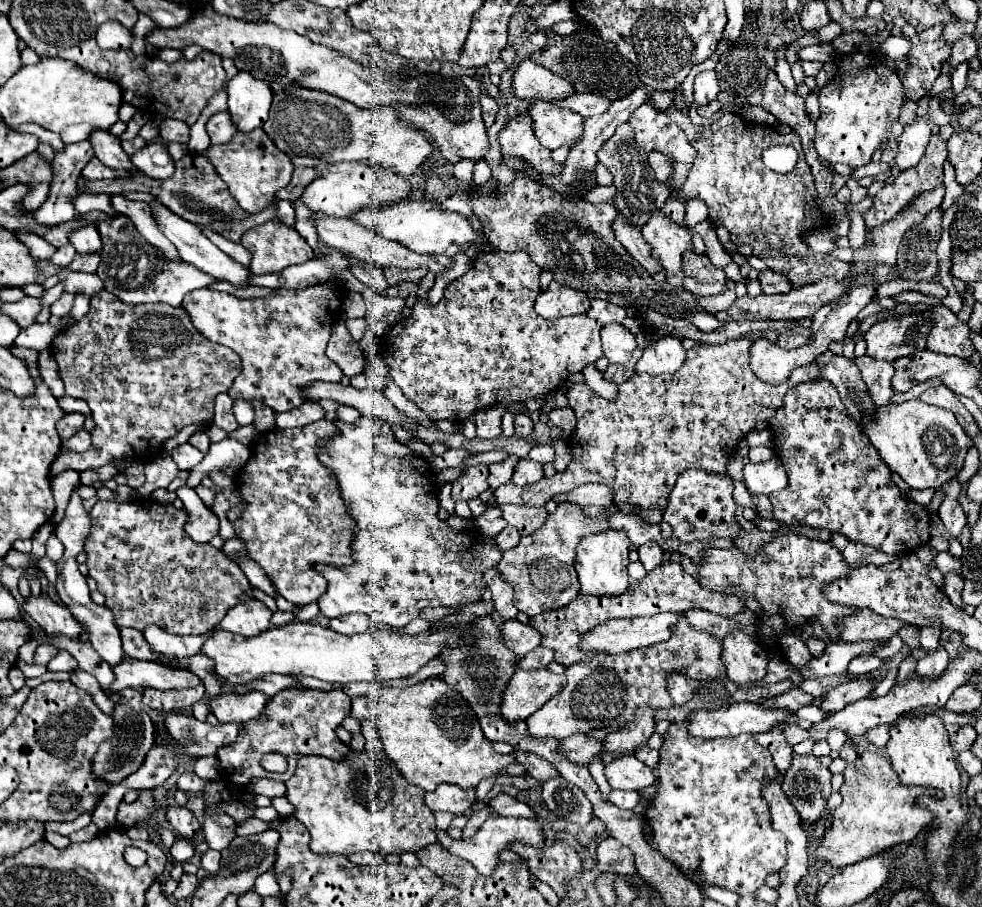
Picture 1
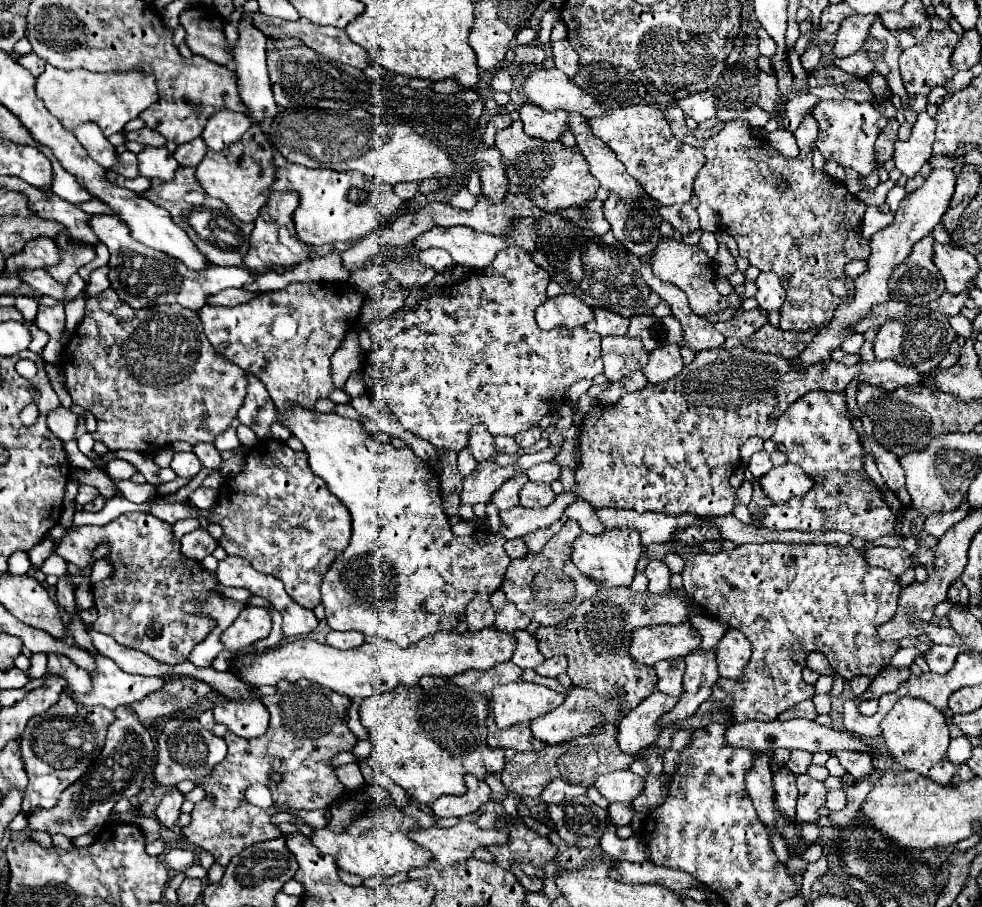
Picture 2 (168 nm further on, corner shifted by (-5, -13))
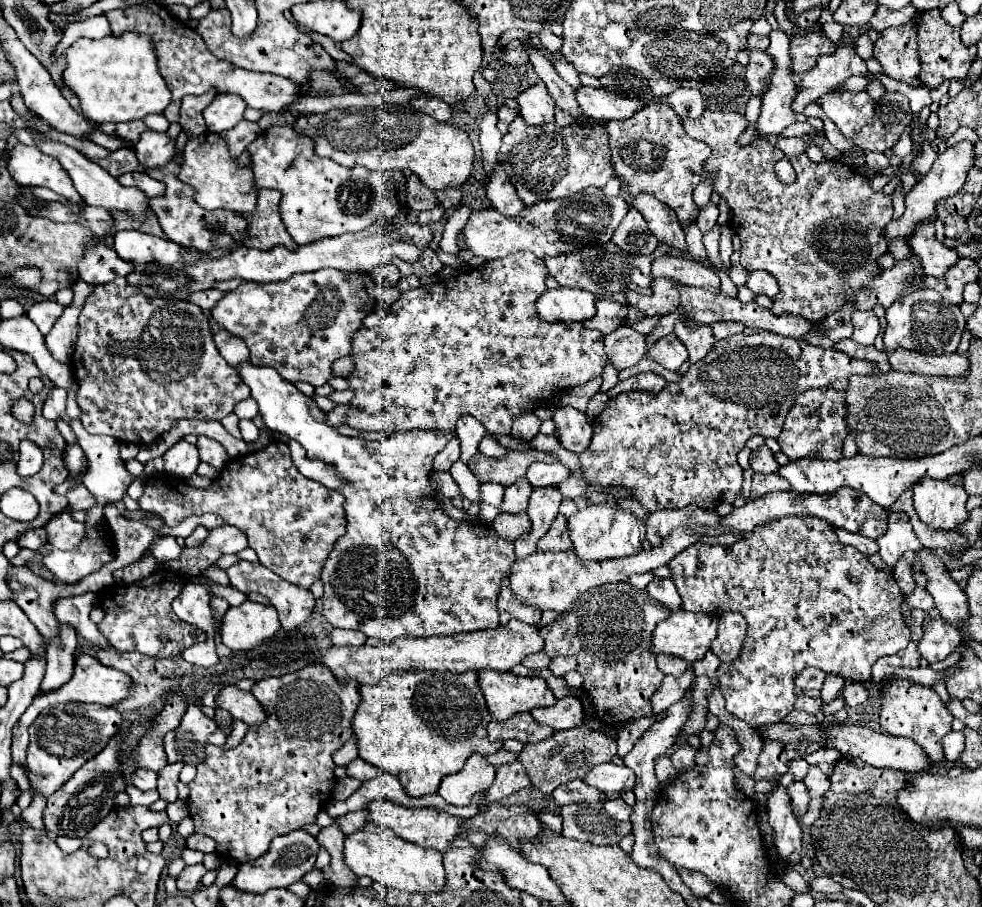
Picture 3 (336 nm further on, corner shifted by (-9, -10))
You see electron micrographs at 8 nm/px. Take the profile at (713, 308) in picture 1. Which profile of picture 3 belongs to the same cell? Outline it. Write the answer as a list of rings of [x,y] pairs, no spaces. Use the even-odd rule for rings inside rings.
[[[661,255],[651,265],[653,277],[667,277],[675,283],[699,287],[705,291],[719,293],[719,277],[709,267],[703,267],[701,263],[695,263],[693,259],[673,257],[673,255]]]

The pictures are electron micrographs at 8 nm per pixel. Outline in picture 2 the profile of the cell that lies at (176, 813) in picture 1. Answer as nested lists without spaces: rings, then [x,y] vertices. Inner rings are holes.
[[[171,788],[165,794],[165,798],[161,800],[161,804],[157,808],[157,818],[161,820],[161,824],[165,824],[167,828],[173,828],[177,824],[183,800],[185,800],[185,796],[177,788]]]

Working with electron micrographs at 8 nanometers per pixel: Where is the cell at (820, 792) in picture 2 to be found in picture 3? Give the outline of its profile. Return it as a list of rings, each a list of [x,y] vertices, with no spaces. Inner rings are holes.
[[[799,781],[799,783],[791,783],[791,785],[787,787],[787,795],[789,795],[789,801],[791,801],[791,807],[793,807],[795,817],[801,819],[801,817],[805,815],[805,811],[807,811],[809,801],[811,801],[805,783],[803,783],[803,781]]]

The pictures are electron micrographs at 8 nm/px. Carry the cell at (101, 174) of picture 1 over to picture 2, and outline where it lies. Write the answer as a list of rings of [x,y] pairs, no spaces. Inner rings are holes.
[[[119,174],[113,178],[113,184],[117,184],[117,186],[123,186],[123,188],[127,188],[127,190],[133,190],[133,192],[145,192],[147,188],[151,188],[151,180],[147,180],[147,178],[143,178],[143,176],[139,176],[139,178],[133,178],[133,180],[123,180],[123,182],[119,182]]]

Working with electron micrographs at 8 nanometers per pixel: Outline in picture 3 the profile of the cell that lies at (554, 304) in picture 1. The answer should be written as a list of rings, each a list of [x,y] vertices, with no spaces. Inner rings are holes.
[[[557,287],[547,289],[537,301],[535,309],[547,323],[585,321],[595,315],[595,295],[583,289]]]

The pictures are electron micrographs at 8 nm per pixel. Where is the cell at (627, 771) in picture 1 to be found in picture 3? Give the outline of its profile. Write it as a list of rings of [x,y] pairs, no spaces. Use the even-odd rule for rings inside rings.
[[[603,763],[589,769],[583,777],[583,783],[601,789],[607,795],[621,795],[625,791],[633,791],[635,773],[631,773],[631,769],[627,769],[625,765]]]

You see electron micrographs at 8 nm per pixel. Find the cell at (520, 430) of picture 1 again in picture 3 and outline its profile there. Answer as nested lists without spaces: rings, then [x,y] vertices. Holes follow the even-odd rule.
[[[521,413],[513,421],[511,435],[517,439],[519,437],[535,437],[539,433],[539,425],[541,425],[541,421],[533,413]]]

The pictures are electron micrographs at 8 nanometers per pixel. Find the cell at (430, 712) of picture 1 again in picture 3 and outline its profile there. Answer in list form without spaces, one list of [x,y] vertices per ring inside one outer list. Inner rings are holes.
[[[417,671],[417,673],[399,673],[387,675],[377,685],[361,685],[359,687],[361,703],[353,715],[353,731],[357,735],[359,757],[367,763],[377,765],[379,769],[399,777],[407,795],[421,797],[437,793],[439,783],[445,775],[457,773],[463,769],[463,763],[471,753],[491,755],[503,747],[501,741],[489,743],[487,739],[487,723],[493,719],[487,711],[483,693],[477,683],[477,673],[447,673],[447,671]]]

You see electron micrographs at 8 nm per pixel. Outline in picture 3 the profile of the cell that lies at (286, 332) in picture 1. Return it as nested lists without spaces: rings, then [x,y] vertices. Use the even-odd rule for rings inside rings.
[[[325,267],[313,273],[297,273],[287,281],[243,281],[211,309],[211,317],[229,333],[245,341],[249,359],[255,361],[255,365],[271,365],[285,381],[307,381],[313,387],[319,387],[329,381],[331,365],[351,353],[351,333],[355,333],[355,329],[363,325],[363,319],[377,307],[375,289],[377,283],[371,281],[369,273],[349,273]]]

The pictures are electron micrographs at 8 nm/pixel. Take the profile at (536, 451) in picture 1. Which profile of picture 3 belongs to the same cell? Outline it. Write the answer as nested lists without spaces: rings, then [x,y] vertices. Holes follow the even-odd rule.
[[[531,463],[527,469],[527,479],[533,487],[553,487],[565,481],[571,471],[561,463]]]

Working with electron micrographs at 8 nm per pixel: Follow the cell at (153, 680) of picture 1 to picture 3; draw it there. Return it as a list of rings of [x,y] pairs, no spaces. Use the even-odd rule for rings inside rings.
[[[77,655],[75,657],[75,669],[73,669],[73,677],[59,689],[55,691],[47,691],[47,693],[41,693],[33,699],[33,703],[27,707],[27,711],[21,715],[21,719],[17,721],[15,729],[13,729],[13,737],[11,737],[11,751],[13,751],[13,761],[17,765],[25,763],[25,753],[27,753],[27,727],[35,721],[35,717],[47,709],[47,707],[53,707],[53,705],[59,705],[59,703],[71,703],[71,701],[79,701],[79,703],[99,703],[99,705],[115,705],[119,701],[123,701],[125,697],[129,697],[129,691],[131,691],[131,679],[123,673],[119,673],[117,669],[111,669],[111,667],[103,667],[99,665],[99,661],[95,661],[95,657],[91,655]]]

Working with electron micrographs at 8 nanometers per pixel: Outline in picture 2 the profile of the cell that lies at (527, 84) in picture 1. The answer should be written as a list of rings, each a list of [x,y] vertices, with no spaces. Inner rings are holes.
[[[537,68],[527,76],[523,90],[531,104],[537,104],[547,112],[565,110],[577,112],[585,118],[601,116],[603,112],[607,112],[599,102],[595,102],[595,98],[577,88],[557,68]]]

